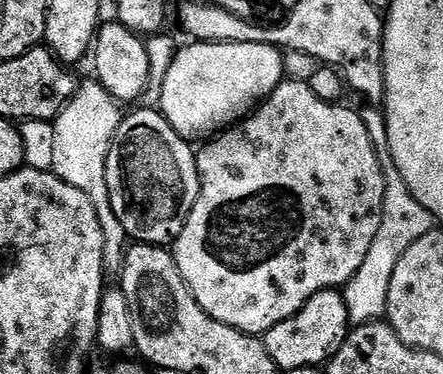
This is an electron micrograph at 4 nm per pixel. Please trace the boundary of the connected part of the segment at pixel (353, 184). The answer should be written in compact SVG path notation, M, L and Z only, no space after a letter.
M285 81L276 86L267 100L261 103L251 115L241 119L227 131L213 135L201 146L204 148L196 151L196 168L200 174L200 196L184 222L182 233L176 238L171 252L176 259L178 273L182 273L190 293L214 321L237 327L239 331L244 331L247 335L260 337L276 323L294 317L294 313L304 308L310 297L323 291L343 288L358 273L374 237L378 234L378 227L382 224L386 181L378 153L375 152L374 144L370 139L370 133L363 124L361 112L356 109L351 111L344 106L340 103L322 101L322 97L318 97L308 83Z

